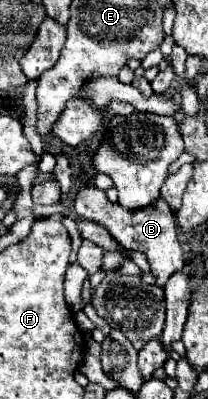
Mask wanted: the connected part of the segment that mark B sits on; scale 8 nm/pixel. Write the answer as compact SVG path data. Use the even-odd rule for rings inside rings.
M86 187L82 189L76 199L74 199L74 213L80 219L86 221L94 221L102 227L106 227L110 231L110 235L126 249L136 249L136 251L144 251L150 263L150 271L152 277L156 279L158 287L164 287L166 281L178 273L178 269L182 269L186 265L184 259L184 251L180 247L178 235L176 235L176 219L172 209L166 205L166 201L160 197L158 201L154 201L152 205L148 205L146 209L136 209L136 211L128 211L124 207L120 207L118 203L110 203L106 193L98 187Z

